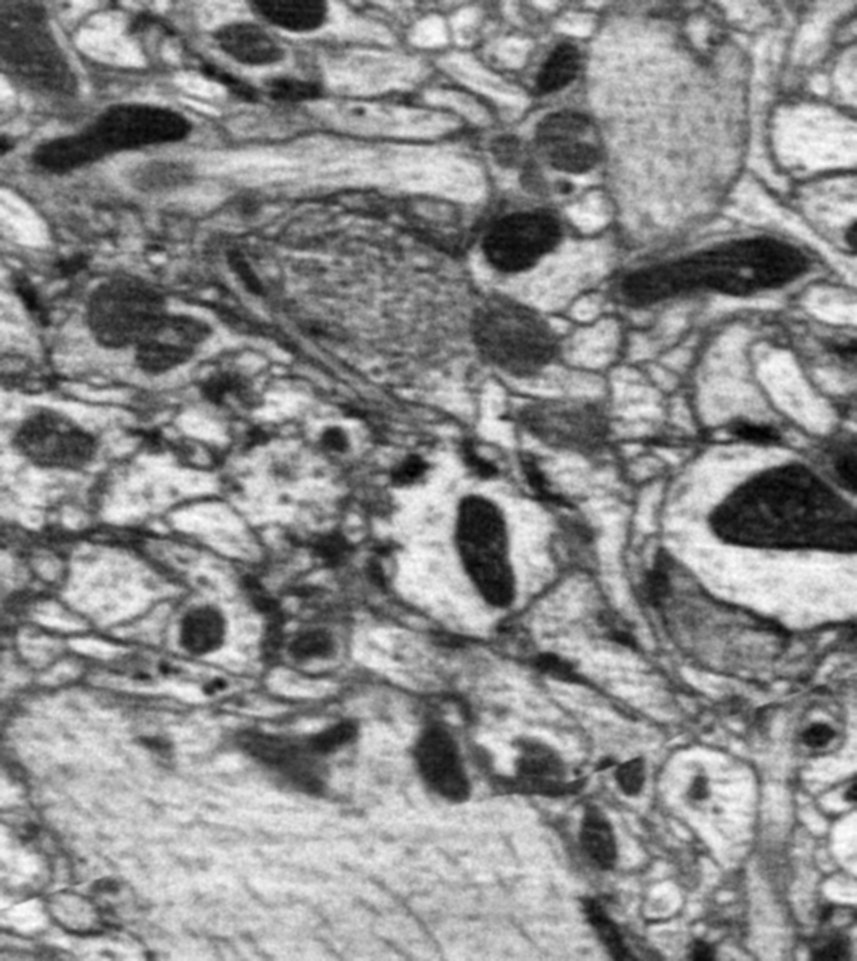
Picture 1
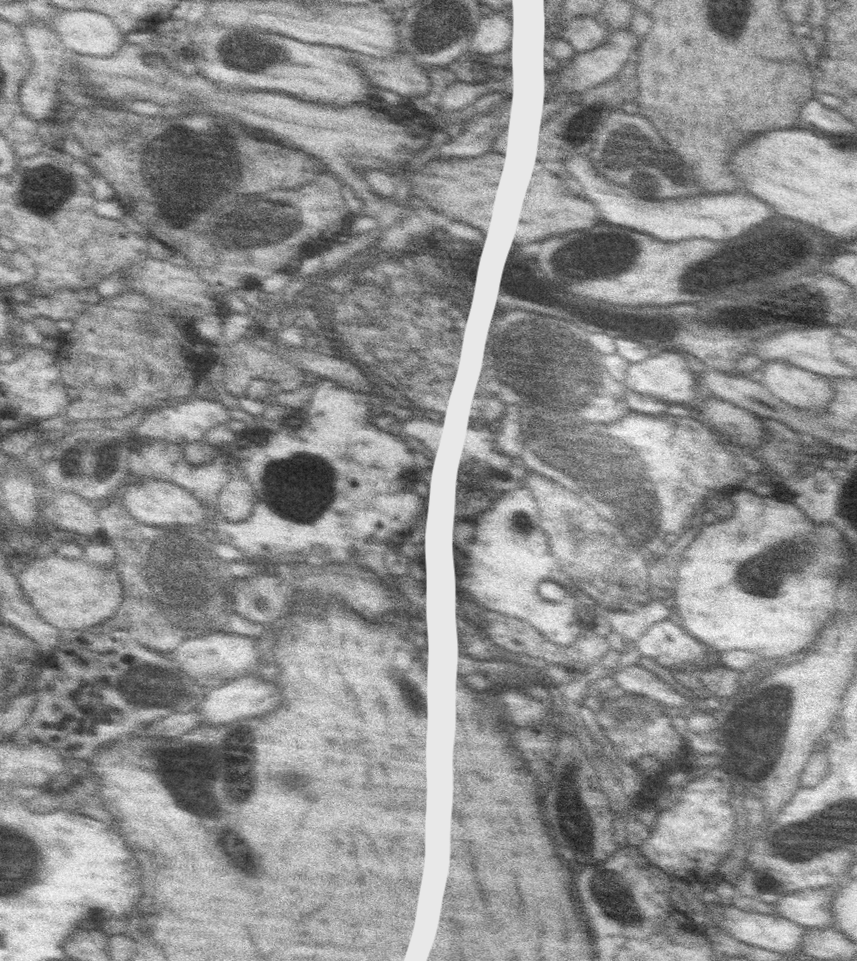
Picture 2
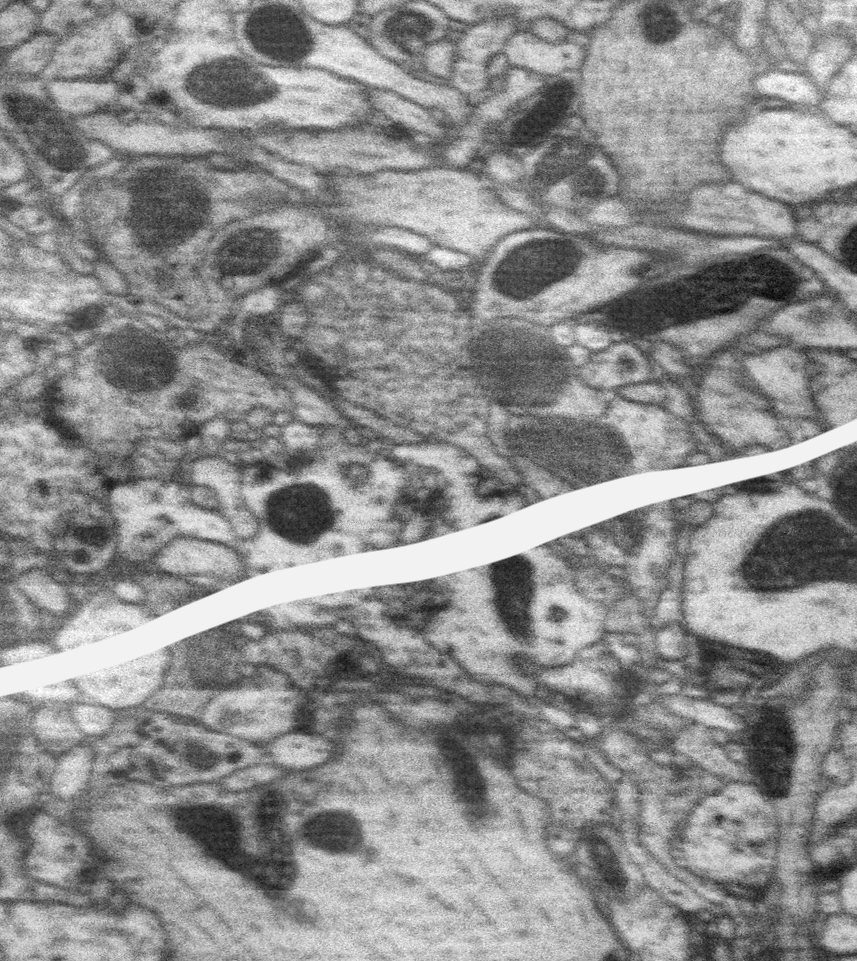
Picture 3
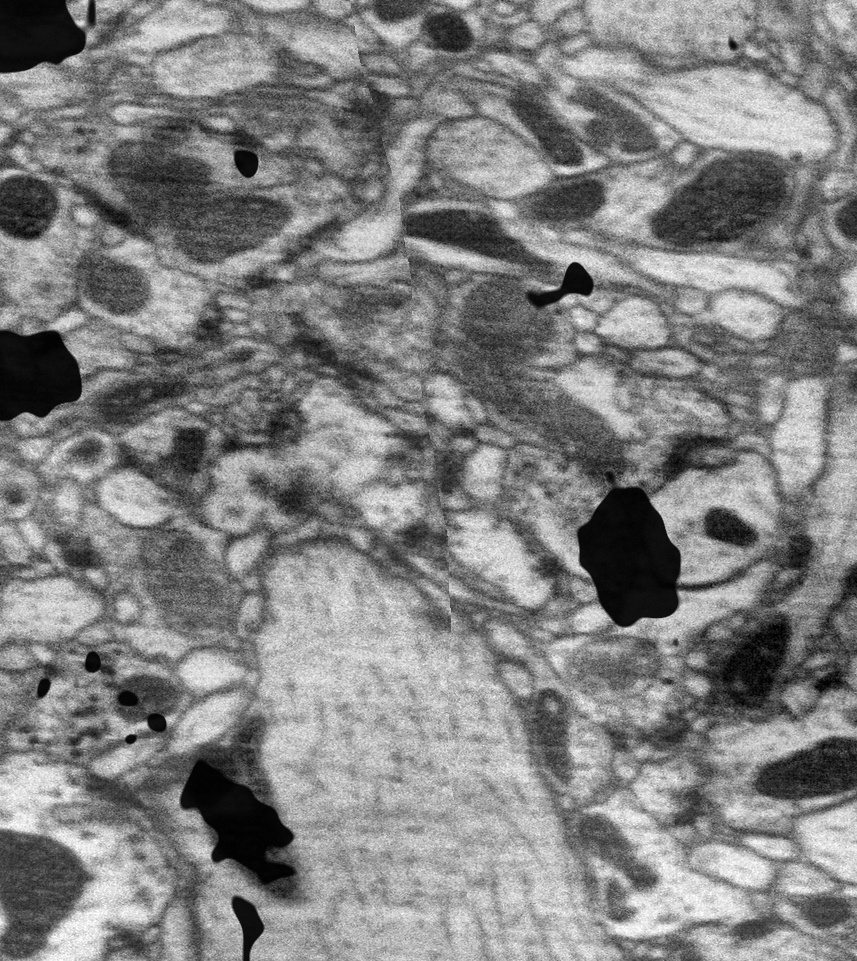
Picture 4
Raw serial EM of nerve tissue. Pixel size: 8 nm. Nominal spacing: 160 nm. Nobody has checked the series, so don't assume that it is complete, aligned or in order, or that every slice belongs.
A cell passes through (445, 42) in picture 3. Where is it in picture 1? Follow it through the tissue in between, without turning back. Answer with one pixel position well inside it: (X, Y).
(431, 32)

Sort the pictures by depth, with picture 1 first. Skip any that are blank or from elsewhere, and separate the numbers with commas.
1, 3, 2, 4

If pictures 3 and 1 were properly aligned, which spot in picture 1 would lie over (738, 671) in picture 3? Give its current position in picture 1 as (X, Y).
(705, 626)

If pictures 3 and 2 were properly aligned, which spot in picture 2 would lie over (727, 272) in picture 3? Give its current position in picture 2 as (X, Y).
(769, 295)

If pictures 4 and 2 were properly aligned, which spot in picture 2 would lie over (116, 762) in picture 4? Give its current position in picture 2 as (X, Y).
(104, 754)

